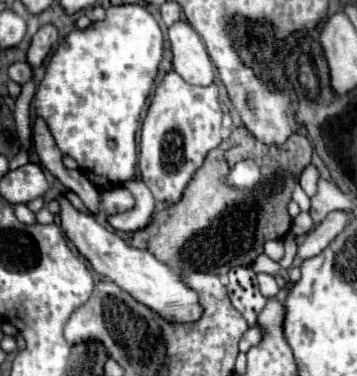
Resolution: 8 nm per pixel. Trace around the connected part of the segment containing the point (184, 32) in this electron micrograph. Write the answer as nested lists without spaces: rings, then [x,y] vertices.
[[[175,21],[169,27],[169,43],[173,53],[173,69],[191,85],[211,85],[215,81],[215,65],[211,63],[203,39],[185,23]]]

